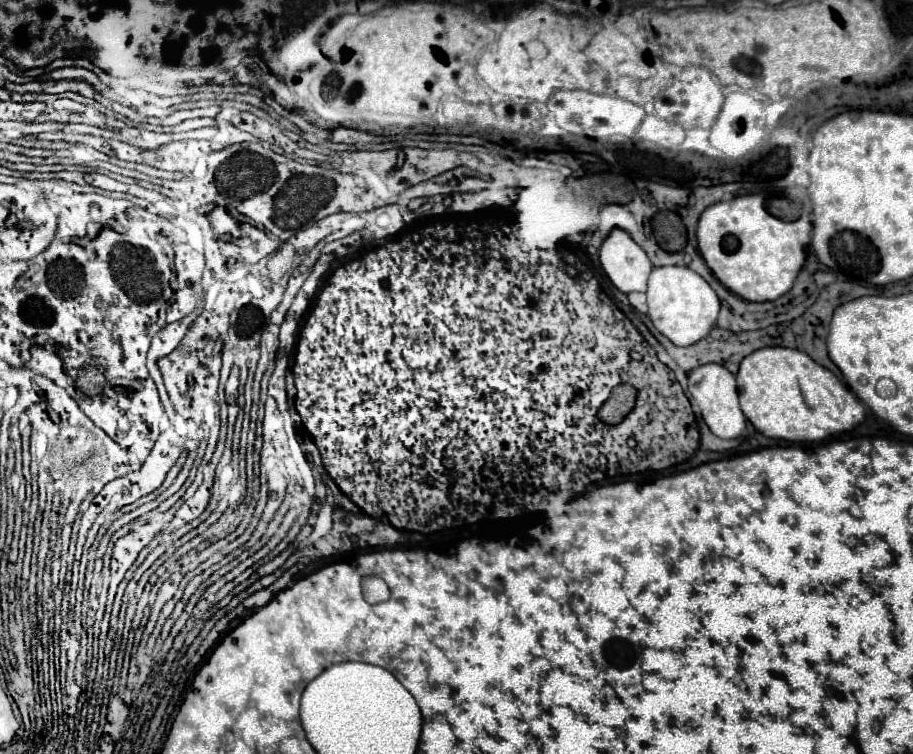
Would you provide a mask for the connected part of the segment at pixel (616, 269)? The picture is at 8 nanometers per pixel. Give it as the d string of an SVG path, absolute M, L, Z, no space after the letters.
M613 229L609 233L609 237L603 241L601 249L599 249L599 261L603 271L607 273L607 277L611 279L611 283L623 291L623 293L631 293L631 291L647 291L647 277L653 269L651 261L647 259L647 253L621 229Z

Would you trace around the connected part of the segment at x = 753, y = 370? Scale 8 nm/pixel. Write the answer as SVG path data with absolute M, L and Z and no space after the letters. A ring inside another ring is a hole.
M763 347L747 355L737 371L737 389L743 415L753 423L757 431L765 437L805 443L805 441L823 441L831 435L843 433L859 425L865 417L865 405L855 397L855 393L841 383L829 369L817 365L807 353L787 347Z

